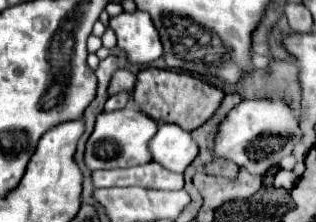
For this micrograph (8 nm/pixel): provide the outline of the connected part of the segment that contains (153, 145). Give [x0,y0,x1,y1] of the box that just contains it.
[150,123,198,173]

